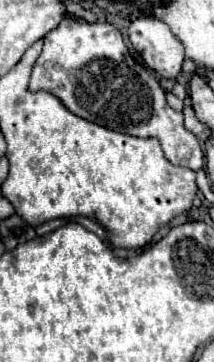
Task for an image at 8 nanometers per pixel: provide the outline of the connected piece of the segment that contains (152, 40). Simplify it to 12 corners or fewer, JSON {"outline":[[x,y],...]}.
{"outline":[[163,20],[129,24],[129,40],[163,78],[177,78],[183,46]]}

